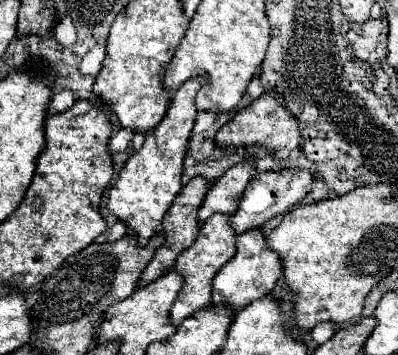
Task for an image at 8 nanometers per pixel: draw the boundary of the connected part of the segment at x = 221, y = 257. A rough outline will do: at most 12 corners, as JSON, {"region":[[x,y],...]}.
{"region":[[212,215],[178,255],[178,327],[210,305],[212,279],[236,253],[228,215]]}

